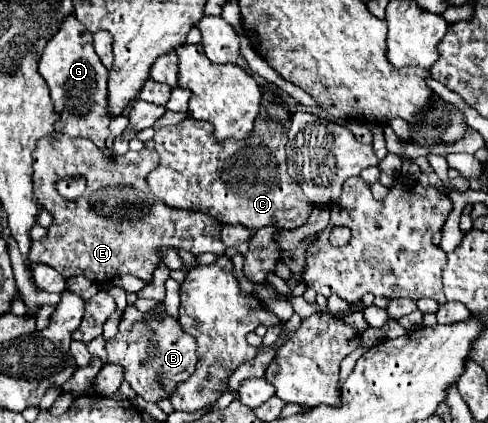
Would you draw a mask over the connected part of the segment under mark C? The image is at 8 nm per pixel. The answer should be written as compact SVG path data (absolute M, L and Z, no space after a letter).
M262 87L260 113L254 123L254 133L250 133L246 141L216 141L216 137L212 135L212 125L208 121L198 121L192 117L186 117L178 125L168 125L158 129L152 141L154 141L154 149L160 155L160 163L148 175L150 193L172 207L202 211L206 215L212 215L224 225L244 225L248 229L260 229L266 225L296 229L304 225L314 205L306 201L306 195L286 171L284 147L288 141L290 117L292 113L288 111L284 97L270 87Z

